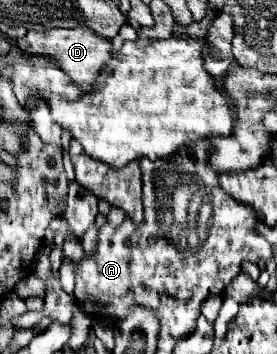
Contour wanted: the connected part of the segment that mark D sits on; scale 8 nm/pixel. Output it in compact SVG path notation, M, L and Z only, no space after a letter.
M29 29L24 37L16 40L17 47L27 55L41 55L53 59L77 85L93 85L99 77L107 59L111 59L111 43L89 29L47 29L35 31Z

